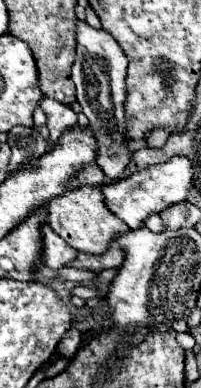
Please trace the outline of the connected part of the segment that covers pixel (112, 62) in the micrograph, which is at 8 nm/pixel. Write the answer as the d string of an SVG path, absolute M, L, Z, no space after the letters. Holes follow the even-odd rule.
M76 20L76 60L72 64L72 82L76 86L76 100L80 102L82 112L90 120L90 126L92 126L96 138L102 134L102 120L100 120L98 112L92 108L92 102L90 102L90 96L88 96L88 80L104 80L104 78L108 80L108 84L110 84L110 100L112 100L112 106L114 106L112 120L120 122L120 128L124 128L122 104L126 100L126 96L124 96L126 66L128 66L128 60L126 60L126 56L124 56L124 52L120 48L120 44L106 30L102 30L102 28L98 30L98 28L92 28L90 24L82 22L82 20ZM90 58L94 58L96 62L88 64Z

